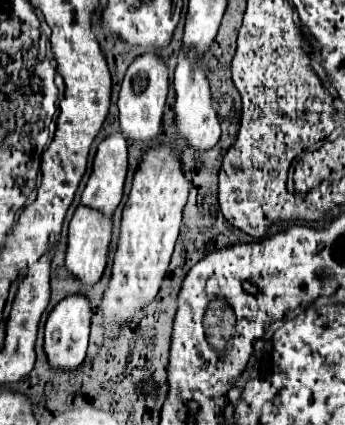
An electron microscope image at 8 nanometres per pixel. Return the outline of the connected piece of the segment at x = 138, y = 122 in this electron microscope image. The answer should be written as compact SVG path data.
M146 52L138 56L122 80L120 98L118 98L120 132L124 134L128 142L136 144L136 142L156 140L156 136L160 134L160 126L162 126L166 94L168 94L168 70L164 62L160 62L154 52Z

